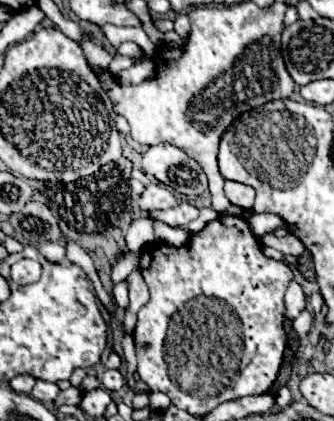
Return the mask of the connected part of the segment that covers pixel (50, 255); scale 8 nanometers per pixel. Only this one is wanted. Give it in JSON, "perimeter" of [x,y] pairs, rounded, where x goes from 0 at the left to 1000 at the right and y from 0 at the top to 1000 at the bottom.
{"perimeter":[[[129,575],[114,584],[114,594],[138,608],[138,618],[156,618],[156,622],[186,625],[198,613],[195,587],[174,575]]]}

